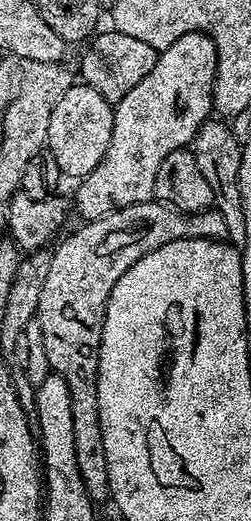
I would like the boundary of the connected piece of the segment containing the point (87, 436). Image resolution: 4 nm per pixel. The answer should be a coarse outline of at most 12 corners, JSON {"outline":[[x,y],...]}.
{"outline":[[151,200],[53,247],[36,320],[68,384],[77,467],[110,498],[96,380],[108,296],[140,256],[224,242],[216,209]]}

